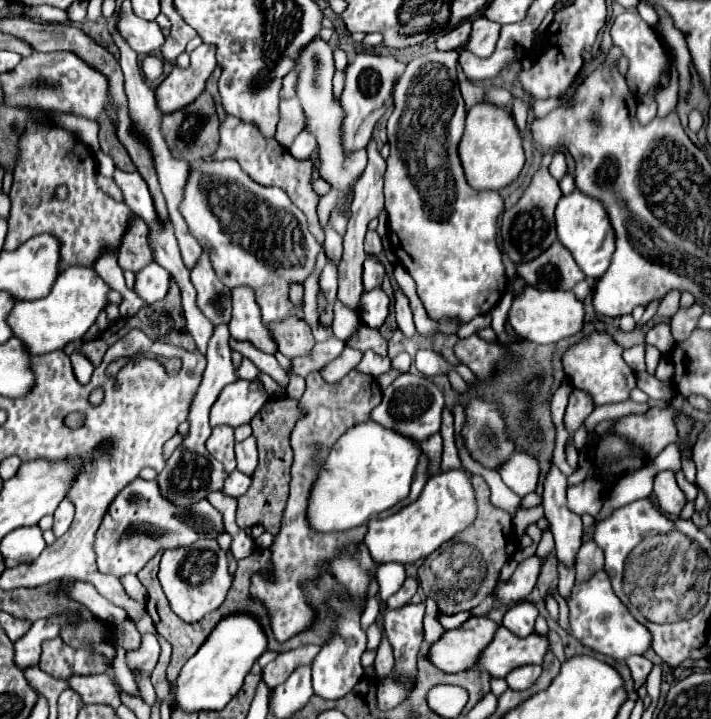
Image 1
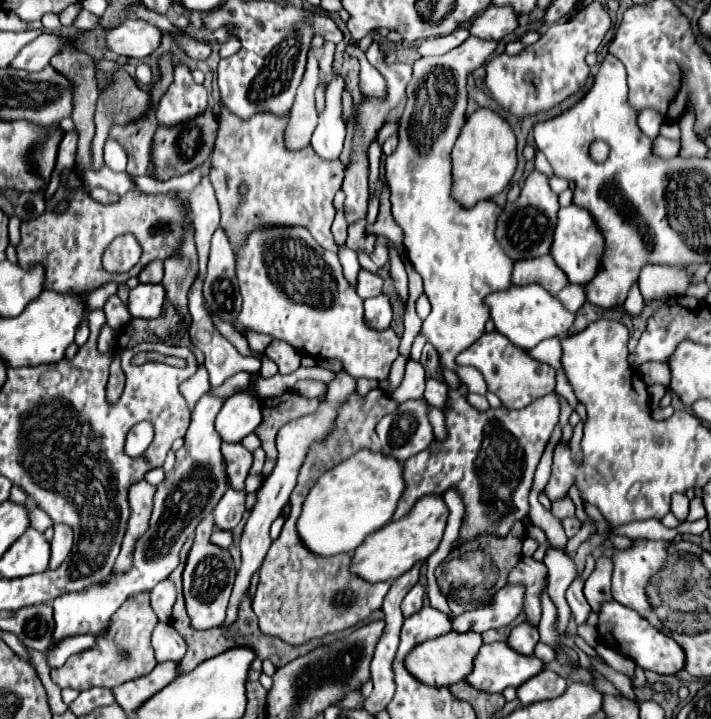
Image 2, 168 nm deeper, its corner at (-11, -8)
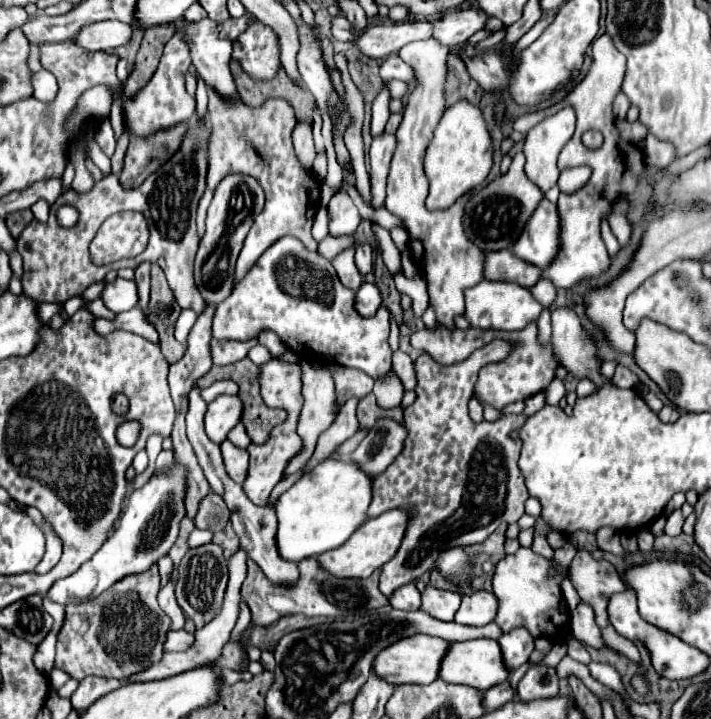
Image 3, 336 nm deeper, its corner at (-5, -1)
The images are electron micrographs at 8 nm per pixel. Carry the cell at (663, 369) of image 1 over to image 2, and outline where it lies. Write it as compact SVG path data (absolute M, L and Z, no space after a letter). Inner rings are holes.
M644 362L640 368L638 368L642 380L652 386L652 384L662 384L662 386L668 386L670 384L670 368L668 368L668 362Z

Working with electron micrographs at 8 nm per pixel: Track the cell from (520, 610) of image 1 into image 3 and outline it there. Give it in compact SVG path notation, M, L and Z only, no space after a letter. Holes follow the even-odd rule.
M518 627L510 633L504 633L498 639L498 643L500 643L500 649L502 649L502 661L504 661L504 665L510 673L516 671L522 663L526 663L530 653L534 651L534 639L522 627Z

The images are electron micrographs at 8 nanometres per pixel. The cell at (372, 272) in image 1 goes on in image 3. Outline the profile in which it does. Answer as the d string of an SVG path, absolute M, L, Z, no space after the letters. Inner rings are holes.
M354 247L338 253L338 257L332 259L332 265L334 265L342 285L346 285L348 289L354 289L354 291L362 285L362 275L354 265Z

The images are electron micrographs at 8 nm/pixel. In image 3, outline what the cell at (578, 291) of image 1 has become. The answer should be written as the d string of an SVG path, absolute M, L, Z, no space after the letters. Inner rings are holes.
M548 279L538 281L538 285L530 287L530 291L534 293L534 299L540 301L544 307L550 307L552 301L554 301L554 297L556 297L556 287L554 287L552 281L548 281Z

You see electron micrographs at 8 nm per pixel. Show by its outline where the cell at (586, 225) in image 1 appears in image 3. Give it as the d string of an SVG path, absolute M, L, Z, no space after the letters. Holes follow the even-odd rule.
M546 197L538 203L534 217L526 221L526 229L522 229L522 237L510 245L510 253L526 263L532 263L544 269L558 251L558 211L556 205Z

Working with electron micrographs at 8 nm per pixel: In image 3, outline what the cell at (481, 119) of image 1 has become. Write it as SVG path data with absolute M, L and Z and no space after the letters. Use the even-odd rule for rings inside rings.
M458 101L446 107L446 113L442 115L442 121L438 121L434 129L434 139L430 141L424 157L424 173L430 181L426 207L430 211L448 209L470 187L478 187L488 177L490 167L492 141L480 109L468 101Z

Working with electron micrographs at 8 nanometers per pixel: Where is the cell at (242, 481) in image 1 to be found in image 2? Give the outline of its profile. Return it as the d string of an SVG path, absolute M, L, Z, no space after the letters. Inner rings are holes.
M230 488L222 496L222 500L218 502L218 506L214 508L214 524L216 524L216 528L220 528L220 530L232 530L240 522L242 514L246 510L244 504L246 504L246 492Z

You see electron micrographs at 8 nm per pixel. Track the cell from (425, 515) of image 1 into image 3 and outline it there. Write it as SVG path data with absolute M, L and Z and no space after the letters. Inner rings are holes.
M402 509L386 511L386 513L382 513L374 519L368 519L366 523L362 523L358 527L358 531L354 531L354 535L350 537L350 541L346 541L346 545L342 545L340 549L326 551L326 553L316 557L320 569L326 569L330 575L334 575L338 579L364 579L364 577L370 577L372 571L376 571L380 565L390 561L390 557L394 557L394 553L398 551L400 541L406 533L408 519L410 519L410 513L404 513Z

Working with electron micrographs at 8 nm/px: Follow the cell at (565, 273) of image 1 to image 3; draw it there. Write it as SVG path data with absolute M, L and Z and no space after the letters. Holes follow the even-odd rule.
M506 249L484 253L484 279L488 281L514 281L522 287L532 287L540 279L540 269L518 261Z

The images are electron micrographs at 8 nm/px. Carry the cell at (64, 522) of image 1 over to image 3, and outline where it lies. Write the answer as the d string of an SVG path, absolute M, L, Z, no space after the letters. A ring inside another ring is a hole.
M46 529L46 553L34 571L48 573L60 561L60 555L62 555L62 541L56 537L54 531Z

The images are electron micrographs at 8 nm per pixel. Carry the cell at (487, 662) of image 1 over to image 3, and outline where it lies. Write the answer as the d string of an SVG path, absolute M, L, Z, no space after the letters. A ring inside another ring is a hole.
M474 639L464 643L452 643L446 651L446 657L442 657L442 665L438 671L438 677L452 685L468 685L478 691L486 691L502 681L508 679L508 669L502 663L502 653L498 641L492 639Z

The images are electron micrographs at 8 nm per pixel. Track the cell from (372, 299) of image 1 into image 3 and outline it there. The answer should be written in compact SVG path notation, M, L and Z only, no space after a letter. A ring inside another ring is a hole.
M364 281L356 291L354 307L358 309L358 313L362 313L362 317L372 317L380 307L380 291L378 291L378 287Z

